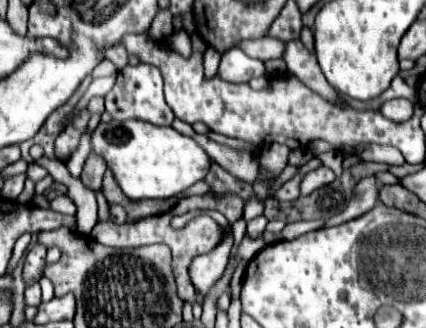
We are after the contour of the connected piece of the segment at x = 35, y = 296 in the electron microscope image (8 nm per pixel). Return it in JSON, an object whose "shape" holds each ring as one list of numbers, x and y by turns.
{"shape":[[38,284,26,288,26,292,24,292,24,304,26,306,40,306,40,286]]}

